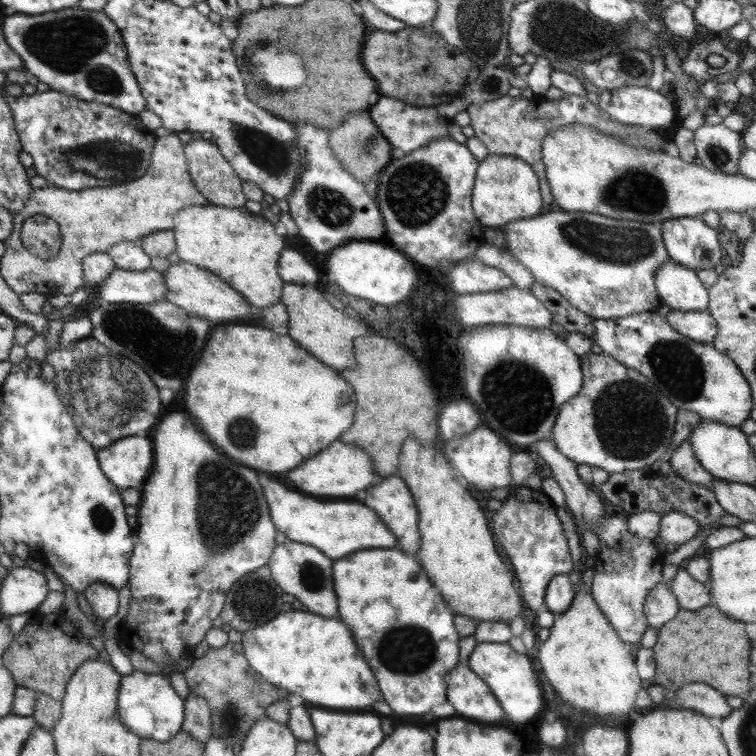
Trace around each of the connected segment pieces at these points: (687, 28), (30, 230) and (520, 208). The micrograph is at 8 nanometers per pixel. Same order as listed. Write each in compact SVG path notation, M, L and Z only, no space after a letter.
M669 2L661 11L661 23L665 25L668 34L673 35L678 40L687 43L691 42L695 34L695 22L693 22L693 12L680 2Z
M33 215L24 219L19 240L27 252L43 261L56 257L62 245L58 224L45 215Z
M485 156L485 160L478 162L471 190L472 213L483 228L488 226L501 229L512 220L540 214L541 195L538 178L527 163L513 156Z

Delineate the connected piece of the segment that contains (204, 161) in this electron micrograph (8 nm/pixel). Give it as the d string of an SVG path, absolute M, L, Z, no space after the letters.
M205 139L190 140L184 146L185 163L187 172L197 192L211 205L224 206L227 208L243 207L246 201L240 185L240 178L230 168L225 158L215 144Z

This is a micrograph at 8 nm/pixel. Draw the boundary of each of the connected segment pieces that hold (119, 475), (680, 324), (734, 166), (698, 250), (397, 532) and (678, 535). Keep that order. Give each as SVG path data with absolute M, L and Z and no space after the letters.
M131 436L131 438L123 438L113 442L109 448L97 449L96 455L101 472L109 482L113 482L113 486L116 486L118 490L132 488L140 492L142 483L152 469L153 447L150 437Z
M706 308L685 312L670 310L664 319L681 336L701 343L711 343L716 333L716 324Z
M703 123L693 132L695 154L703 168L727 174L738 173L741 156L741 133L729 130L723 123Z
M700 217L664 220L659 229L668 258L674 263L696 272L713 269L720 262L718 231L707 226Z
M399 476L383 478L377 486L365 490L363 504L383 520L403 554L417 558L420 546L418 512L403 480Z
M668 512L660 518L659 538L663 538L665 544L683 544L693 538L699 530L699 526L690 516L683 512Z

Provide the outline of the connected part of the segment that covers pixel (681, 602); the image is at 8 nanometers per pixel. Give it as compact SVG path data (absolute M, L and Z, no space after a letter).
M680 567L671 579L670 589L677 599L678 606L685 610L697 610L709 604L707 586L691 578L683 567Z

